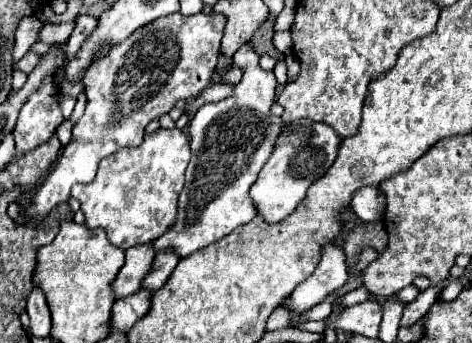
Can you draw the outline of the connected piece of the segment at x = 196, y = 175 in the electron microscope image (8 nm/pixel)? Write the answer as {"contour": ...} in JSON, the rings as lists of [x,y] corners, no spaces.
{"contour":[[[250,41],[244,43],[232,59],[234,65],[244,69],[244,77],[230,97],[206,103],[190,121],[192,159],[178,201],[178,219],[162,237],[152,241],[156,251],[174,249],[178,255],[186,257],[220,241],[232,233],[232,229],[256,217],[250,187],[258,179],[266,159],[272,155],[274,143],[286,125],[282,123],[282,117],[270,113],[270,107],[276,101],[276,77],[272,71],[264,71],[258,65],[258,55],[252,51]]]}

